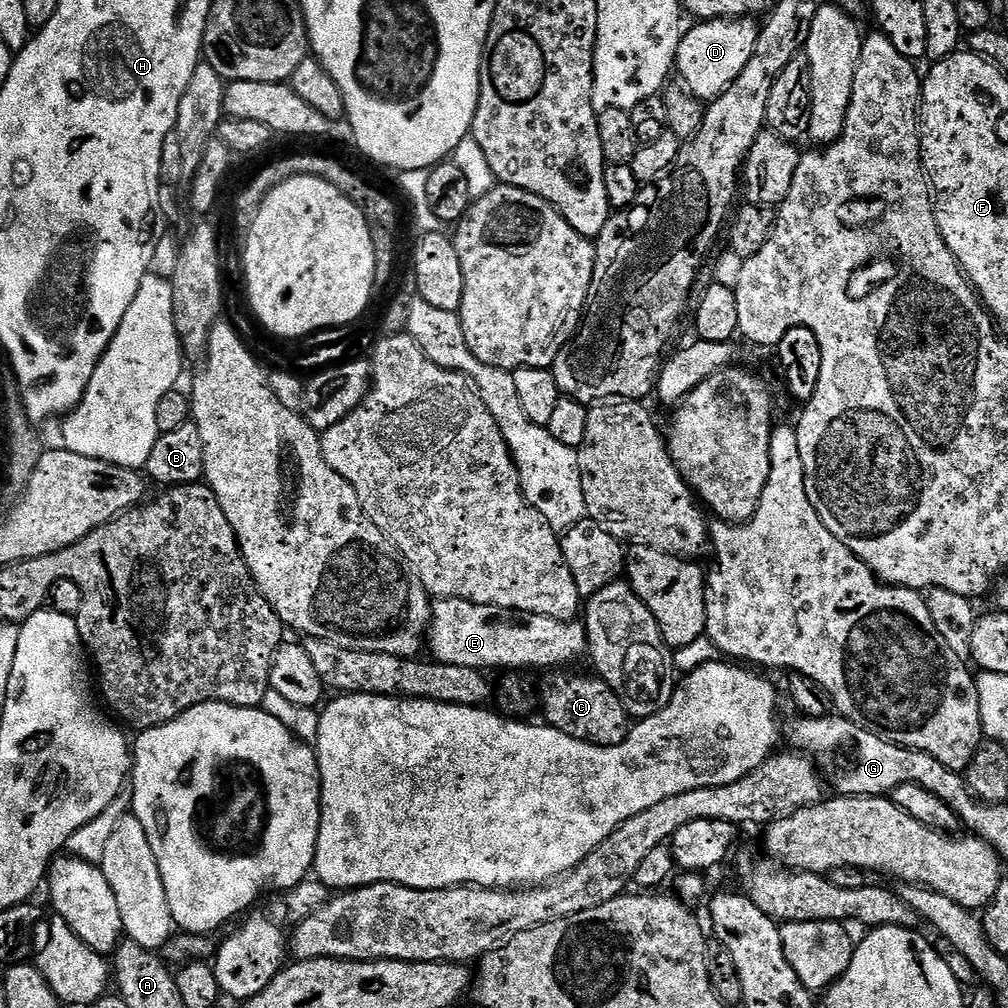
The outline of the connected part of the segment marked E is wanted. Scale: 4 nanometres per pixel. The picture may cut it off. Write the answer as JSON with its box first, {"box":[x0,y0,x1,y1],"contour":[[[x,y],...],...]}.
{"box":[426,596,588,670],"contour":[[[445,596],[437,599],[432,605],[432,622],[428,626],[428,635],[426,637],[426,648],[435,659],[442,664],[453,664],[454,666],[470,666],[471,668],[479,668],[481,670],[489,670],[488,668],[552,668],[548,670],[560,670],[563,664],[571,662],[575,656],[584,656],[588,646],[588,635],[584,629],[583,623],[579,619],[575,620],[559,620],[558,618],[550,618],[542,614],[527,614],[523,619],[513,617],[507,611],[501,610],[491,604],[475,604],[473,600],[463,600],[457,596]]]}

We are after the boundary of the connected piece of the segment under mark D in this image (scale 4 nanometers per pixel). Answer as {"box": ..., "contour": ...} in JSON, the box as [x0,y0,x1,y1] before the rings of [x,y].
{"box":[675,18,760,102],"contour":[[[737,18],[735,20],[705,20],[696,22],[685,31],[680,39],[676,55],[675,71],[680,72],[683,87],[691,92],[701,102],[711,102],[716,99],[732,83],[742,70],[746,70],[746,62],[754,54],[754,46],[760,37],[760,28],[752,18]]]}

